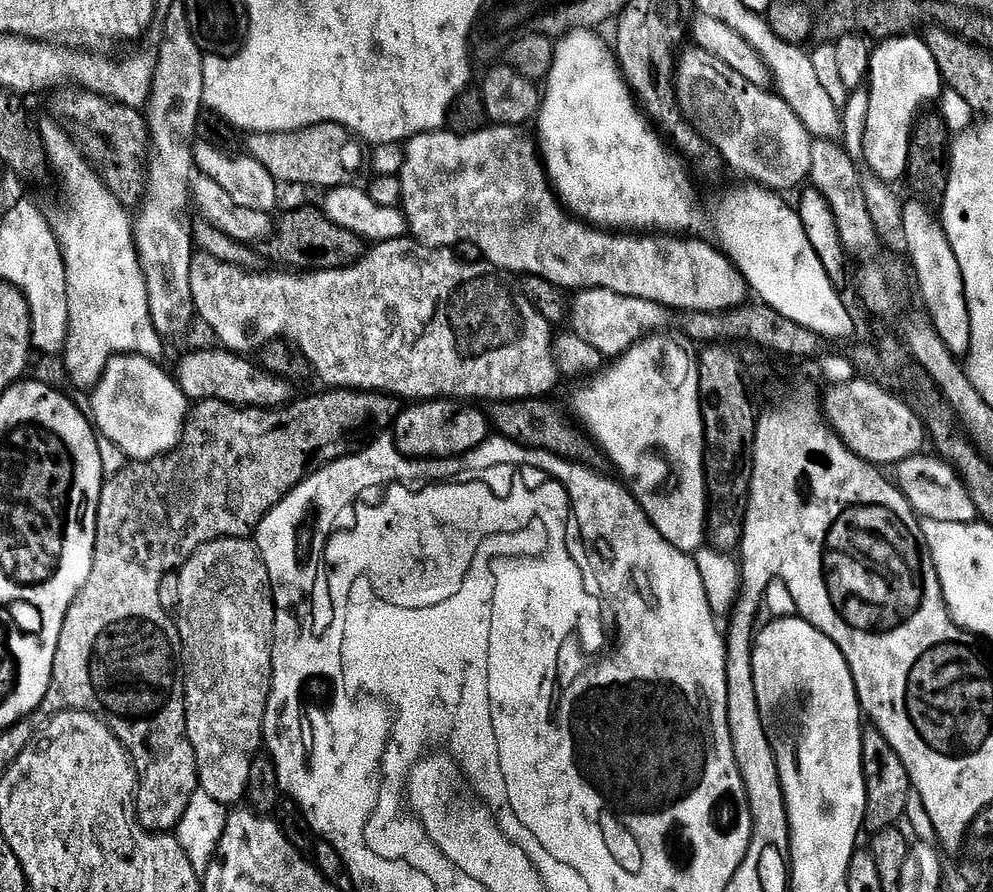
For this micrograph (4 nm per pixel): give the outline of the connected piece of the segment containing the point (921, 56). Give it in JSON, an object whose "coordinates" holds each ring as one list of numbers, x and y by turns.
{"coordinates":[[905,34,881,40,871,49,867,84,869,92,869,113,866,116,864,158,863,163,868,164,867,171,880,180,895,182,903,181,908,170,908,151,912,141,912,129,922,115,923,106,927,100,936,100,940,91,945,91,946,85,942,74,938,70,938,62,934,62,934,54,930,54,927,39,920,40,916,34]]}

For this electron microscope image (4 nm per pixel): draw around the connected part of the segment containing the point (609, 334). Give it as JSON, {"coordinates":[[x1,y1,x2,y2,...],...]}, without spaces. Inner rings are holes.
{"coordinates":[[586,289,577,291,570,300,571,331,590,342,604,358,615,358,630,350,640,340,645,340,661,330,667,329,669,309,646,298,630,298,614,294,614,290]]}

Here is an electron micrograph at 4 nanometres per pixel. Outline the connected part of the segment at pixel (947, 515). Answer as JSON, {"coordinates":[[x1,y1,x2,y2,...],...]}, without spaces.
{"coordinates":[[936,454,911,456,908,460,895,465,894,472,896,472,895,483,910,502,917,517,925,521,958,522,959,524,970,524,977,519,974,502,971,501,959,471]]}

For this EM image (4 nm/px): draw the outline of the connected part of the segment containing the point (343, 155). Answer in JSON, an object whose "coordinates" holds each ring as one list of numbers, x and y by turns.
{"coordinates":[[315,124,297,132,254,132,247,140,247,155,262,162,281,185,309,184,319,190,347,188,359,181,360,171,366,168,365,145,340,124]]}

